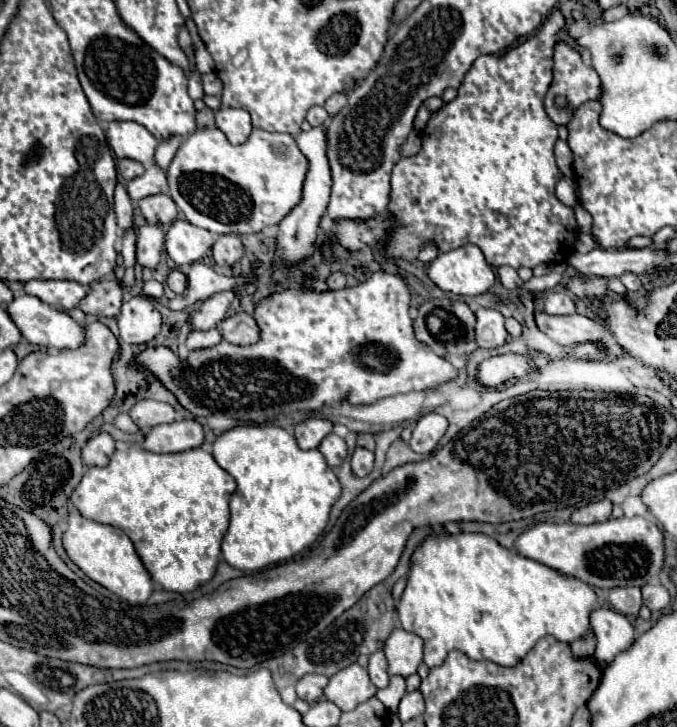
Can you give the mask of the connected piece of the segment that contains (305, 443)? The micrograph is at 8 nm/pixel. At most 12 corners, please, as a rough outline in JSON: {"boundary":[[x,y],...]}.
{"boundary":[[329,419],[297,423],[293,435],[301,449],[315,449],[331,433]]}

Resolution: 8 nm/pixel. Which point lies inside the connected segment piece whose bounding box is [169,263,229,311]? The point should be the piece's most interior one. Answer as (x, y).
(202, 280)

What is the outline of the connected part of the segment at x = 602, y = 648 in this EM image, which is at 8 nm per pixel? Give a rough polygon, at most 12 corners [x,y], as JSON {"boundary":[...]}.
{"boundary":[[607,607],[591,611],[595,659],[611,665],[635,629]]}

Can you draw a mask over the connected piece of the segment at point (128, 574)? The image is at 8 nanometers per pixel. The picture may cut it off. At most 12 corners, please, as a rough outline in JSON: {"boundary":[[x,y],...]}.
{"boundary":[[71,509],[63,547],[93,581],[145,605],[153,581],[131,539]]}

